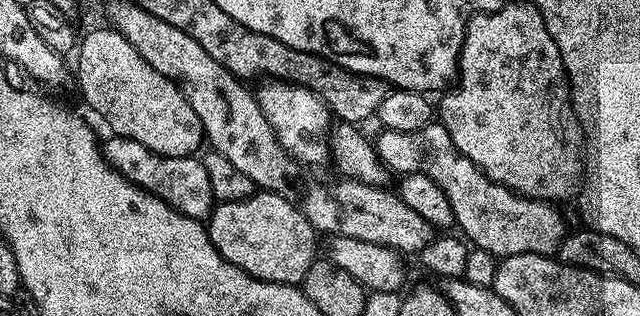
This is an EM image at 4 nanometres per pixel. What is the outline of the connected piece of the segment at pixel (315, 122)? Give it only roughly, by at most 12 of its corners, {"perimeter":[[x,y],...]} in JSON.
{"perimeter":[[269,80],[255,97],[282,148],[328,163],[331,113],[315,92]]}

